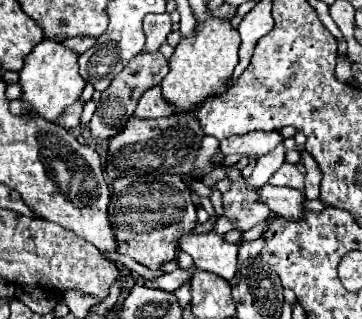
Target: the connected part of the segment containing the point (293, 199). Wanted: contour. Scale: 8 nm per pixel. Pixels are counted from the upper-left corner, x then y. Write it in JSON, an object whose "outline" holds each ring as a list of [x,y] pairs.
{"outline":[[[270,186],[270,192],[260,192],[260,200],[272,210],[278,212],[286,220],[296,220],[296,216],[304,216],[306,196],[294,188]]]}

